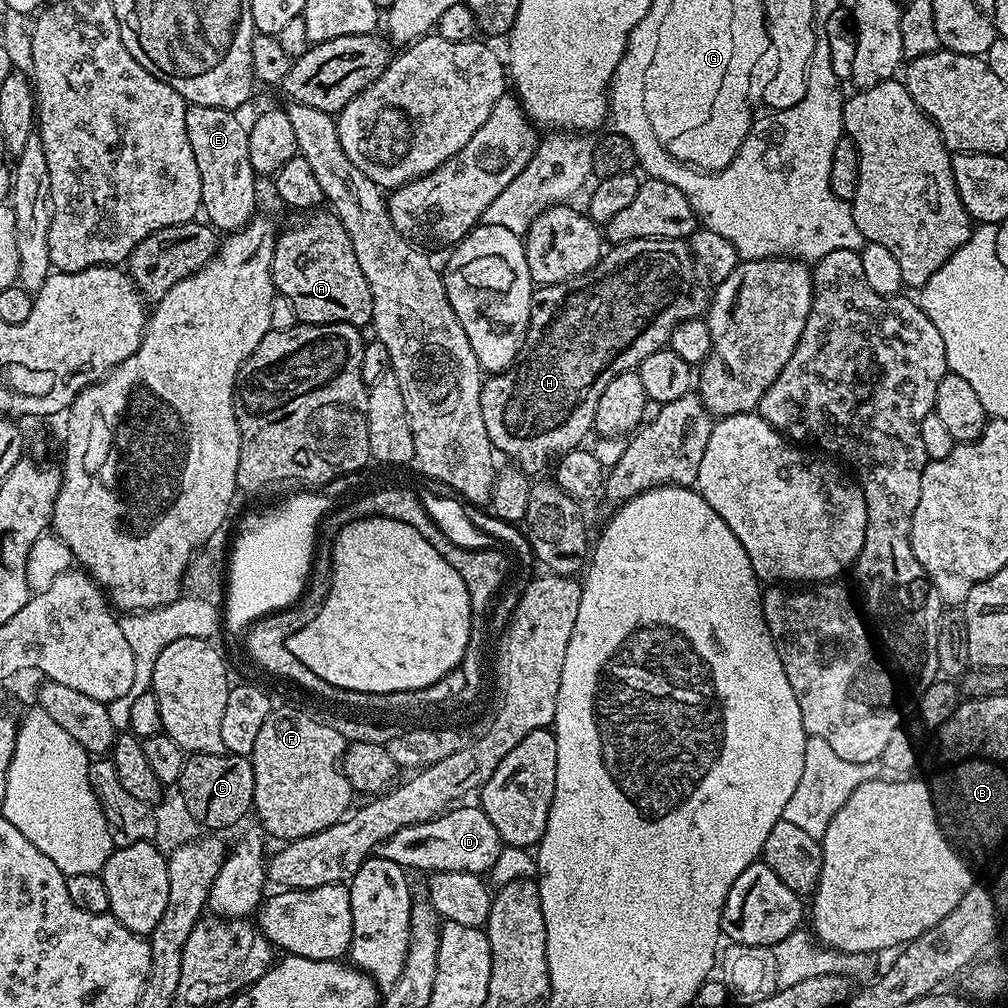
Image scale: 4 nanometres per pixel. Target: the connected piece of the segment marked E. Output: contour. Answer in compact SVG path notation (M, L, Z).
M188 104L186 110L186 134L190 138L190 150L194 150L194 162L198 162L198 174L202 178L202 212L207 223L224 234L244 228L257 211L258 177L250 166L248 128L236 116L239 115L233 109L218 106Z

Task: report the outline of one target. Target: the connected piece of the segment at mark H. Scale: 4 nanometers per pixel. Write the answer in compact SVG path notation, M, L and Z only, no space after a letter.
M631 240L625 244L611 245L600 257L600 261L588 272L582 273L581 276L576 276L560 284L539 285L532 293L530 322L524 335L524 345L520 348L520 355L505 372L489 375L483 381L480 390L482 422L486 422L486 434L490 438L493 449L501 457L503 457L502 455L509 456L512 459L509 461L525 474L540 472L548 463L551 465L563 454L572 449L579 449L585 443L583 440L587 438L588 431L590 433L593 431L598 402L602 399L602 393L606 391L606 386L610 386L610 382L614 382L614 378L627 376L633 370L639 369L643 360L650 358L650 354L654 354L658 349L667 345L674 330L682 322L701 319L707 313L710 292L709 289L706 290L700 285L700 280L696 277L696 268L698 269L698 264L692 255L692 249L683 240Z

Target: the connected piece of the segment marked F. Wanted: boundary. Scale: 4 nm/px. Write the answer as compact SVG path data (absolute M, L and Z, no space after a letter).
M277 707L262 722L250 757L254 770L252 807L260 819L259 827L269 837L279 842L306 838L349 815L354 793L342 767L345 747L345 738L337 730L296 708Z

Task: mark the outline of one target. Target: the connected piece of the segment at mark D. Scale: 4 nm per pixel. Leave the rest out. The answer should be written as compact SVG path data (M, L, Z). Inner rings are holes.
M475 803L463 806L452 806L435 820L427 820L409 828L398 830L382 842L378 855L390 862L398 862L406 870L417 868L420 872L435 874L438 872L469 872L475 876L491 873L494 862L498 862L498 854L502 841L494 822L486 818L484 809Z

